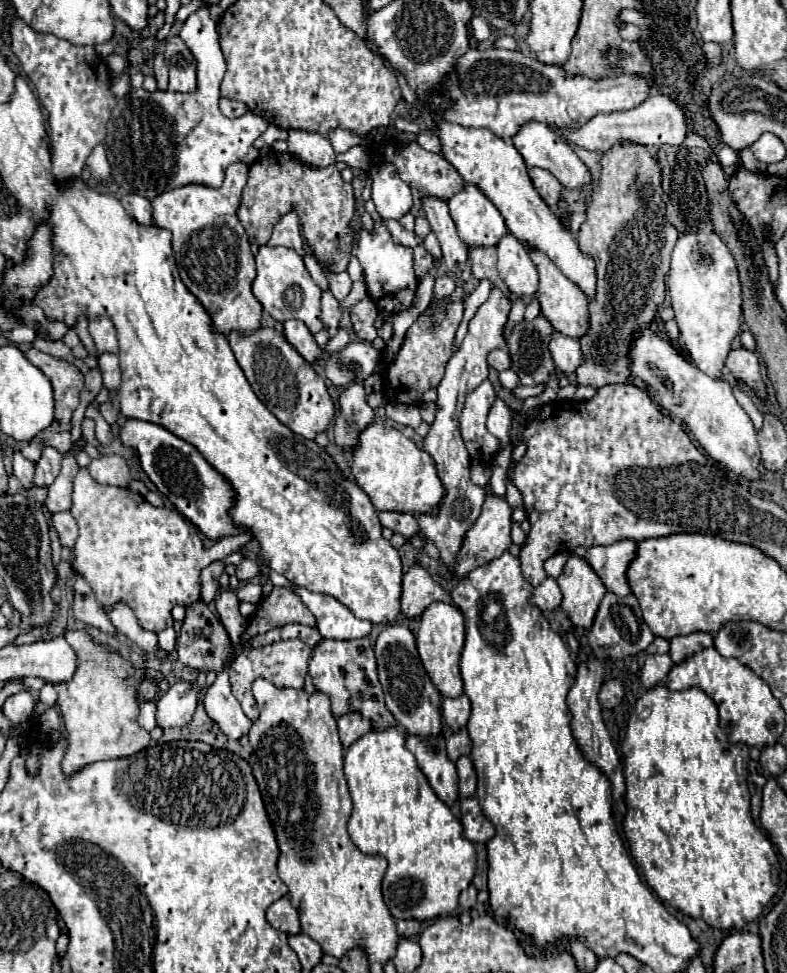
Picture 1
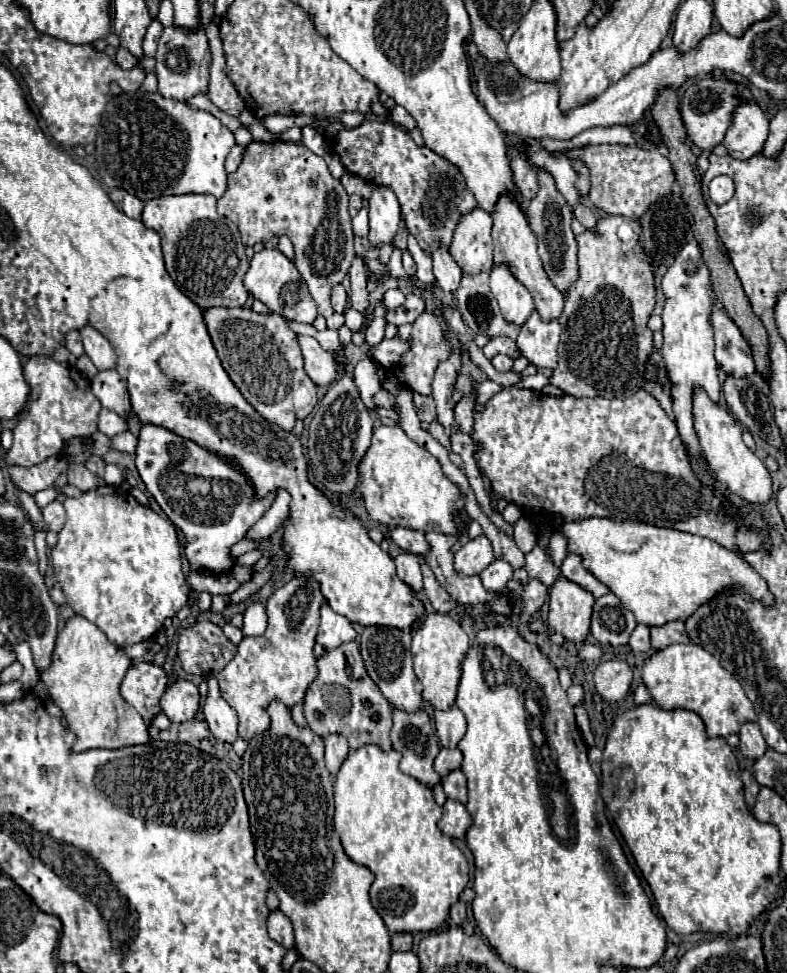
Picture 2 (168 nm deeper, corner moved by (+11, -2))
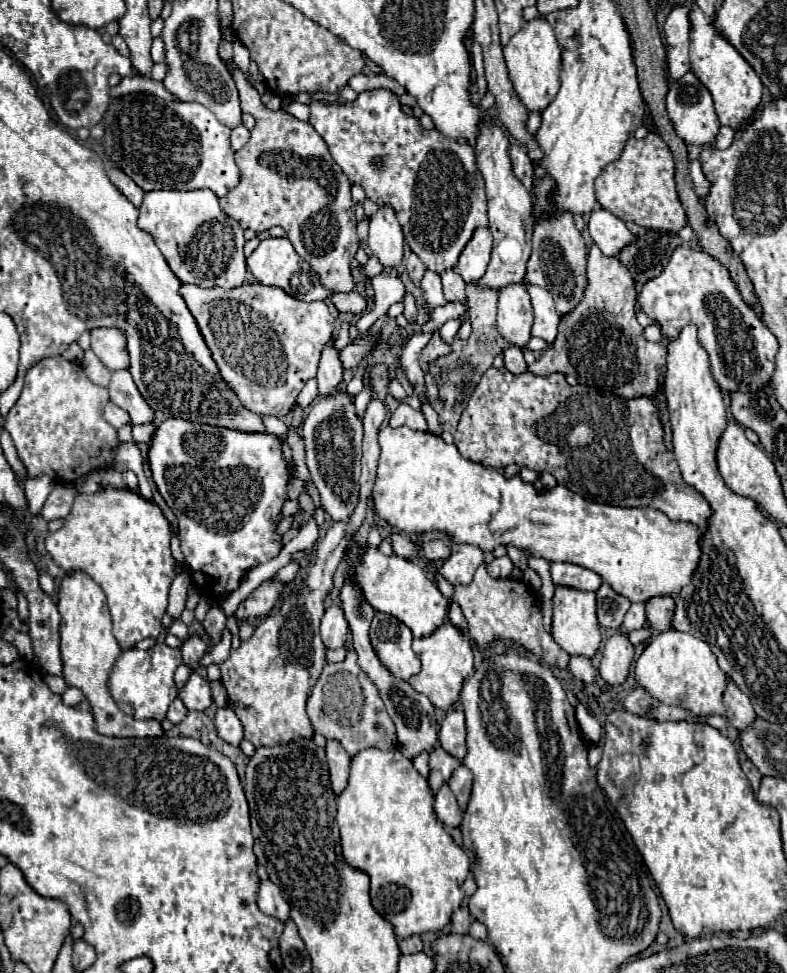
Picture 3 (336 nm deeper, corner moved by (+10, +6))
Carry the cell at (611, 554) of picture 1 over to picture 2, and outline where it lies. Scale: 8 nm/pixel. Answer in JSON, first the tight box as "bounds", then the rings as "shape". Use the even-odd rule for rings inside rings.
{"bounds":[560,554,610,598],"shape":[[[570,554],[562,566],[560,566],[560,574],[576,584],[580,584],[582,588],[586,588],[588,592],[594,594],[594,598],[600,598],[604,594],[608,594],[610,590],[606,586],[602,586],[602,582],[582,564],[582,556],[578,554]]]}

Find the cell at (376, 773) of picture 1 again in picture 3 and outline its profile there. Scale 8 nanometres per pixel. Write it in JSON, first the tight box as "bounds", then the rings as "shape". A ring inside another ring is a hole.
{"bounds":[337,748,469,940],"shape":[[[367,748],[359,752],[351,760],[349,786],[337,798],[337,824],[341,830],[345,862],[369,876],[371,904],[395,926],[399,940],[413,934],[439,932],[449,924],[451,914],[465,898],[461,884],[469,874],[469,856],[443,830],[443,824],[437,822],[429,784],[413,768],[409,758],[405,758],[399,750],[383,752],[379,748]]]}

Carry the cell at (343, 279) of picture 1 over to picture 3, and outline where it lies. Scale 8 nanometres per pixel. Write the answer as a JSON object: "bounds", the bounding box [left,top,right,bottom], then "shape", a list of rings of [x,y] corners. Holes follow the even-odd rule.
{"bounds":[331,292,367,314],"shape":[[[337,292],[331,296],[331,302],[339,312],[345,312],[345,314],[361,314],[367,308],[367,300],[357,292],[347,292],[347,294]]]}

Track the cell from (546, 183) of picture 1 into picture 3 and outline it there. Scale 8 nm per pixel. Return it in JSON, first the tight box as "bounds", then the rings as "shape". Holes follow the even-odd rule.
{"bounds":[509,144,533,190],"shape":[[[511,144],[511,146],[509,146],[509,158],[511,158],[511,164],[513,164],[513,174],[515,174],[515,178],[517,178],[527,190],[531,190],[531,186],[533,186],[533,162],[531,162],[531,158],[527,156],[527,150],[521,148],[519,144]]]}

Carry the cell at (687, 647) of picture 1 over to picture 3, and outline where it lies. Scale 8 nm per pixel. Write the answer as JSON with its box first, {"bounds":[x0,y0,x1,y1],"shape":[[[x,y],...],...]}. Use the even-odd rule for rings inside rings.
{"bounds":[645,596,675,630],"shape":[[[655,596],[645,602],[647,610],[647,622],[653,630],[669,630],[667,622],[671,620],[671,610],[675,610],[675,600],[673,596]]]}

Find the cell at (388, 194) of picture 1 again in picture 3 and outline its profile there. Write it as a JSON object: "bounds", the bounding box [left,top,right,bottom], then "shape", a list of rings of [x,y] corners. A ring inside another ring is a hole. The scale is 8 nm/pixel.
{"bounds":[369,208,403,270],"shape":[[[379,208],[369,220],[369,252],[383,264],[383,268],[393,270],[403,262],[403,232],[389,208]]]}

